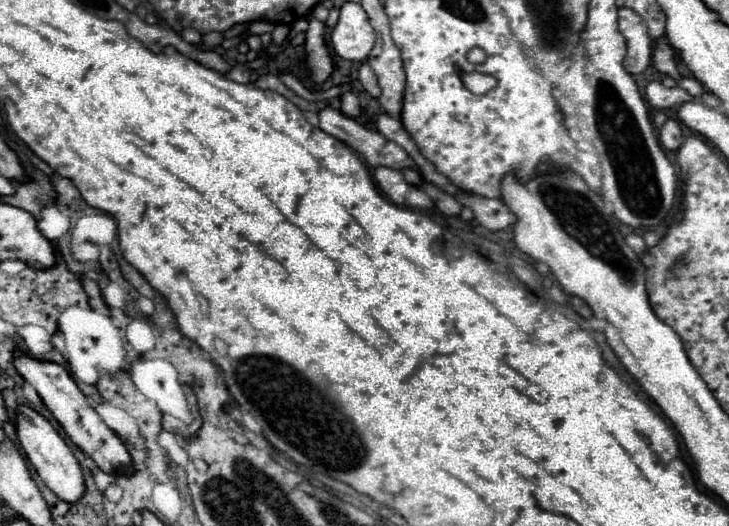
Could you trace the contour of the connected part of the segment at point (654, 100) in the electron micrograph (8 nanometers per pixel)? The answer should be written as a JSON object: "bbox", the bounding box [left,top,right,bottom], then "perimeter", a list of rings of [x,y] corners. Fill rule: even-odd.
{"bbox":[645,82,693,110],"perimeter":[[[649,82],[645,88],[645,98],[653,108],[659,108],[659,110],[681,106],[683,102],[693,100],[693,96],[689,92],[685,92],[681,86],[665,88],[661,82]]]}

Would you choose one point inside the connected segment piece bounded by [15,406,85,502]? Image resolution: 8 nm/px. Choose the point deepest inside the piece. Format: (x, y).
(46, 450)

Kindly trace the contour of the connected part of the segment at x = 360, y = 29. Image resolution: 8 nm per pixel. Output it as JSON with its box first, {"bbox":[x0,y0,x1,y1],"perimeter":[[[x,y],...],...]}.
{"bbox":[331,2,375,62],"perimeter":[[[345,2],[341,16],[331,32],[333,50],[345,60],[363,62],[375,44],[375,30],[371,30],[369,18],[361,4]]]}

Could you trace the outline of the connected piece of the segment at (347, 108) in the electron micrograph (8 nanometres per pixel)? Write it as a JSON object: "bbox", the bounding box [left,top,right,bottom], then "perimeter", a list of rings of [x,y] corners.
{"bbox":[341,92,361,118],"perimeter":[[[345,92],[341,96],[341,112],[351,116],[351,118],[359,118],[361,116],[361,106],[359,106],[359,98],[353,92]]]}

